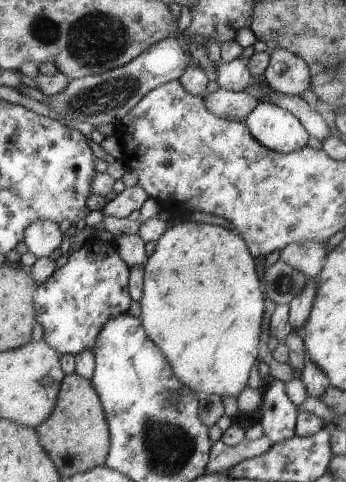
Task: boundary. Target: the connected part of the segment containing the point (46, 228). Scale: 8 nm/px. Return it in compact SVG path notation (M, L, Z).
M50 220L36 221L27 231L30 251L38 257L50 257L56 249L66 249L65 233L59 223Z

